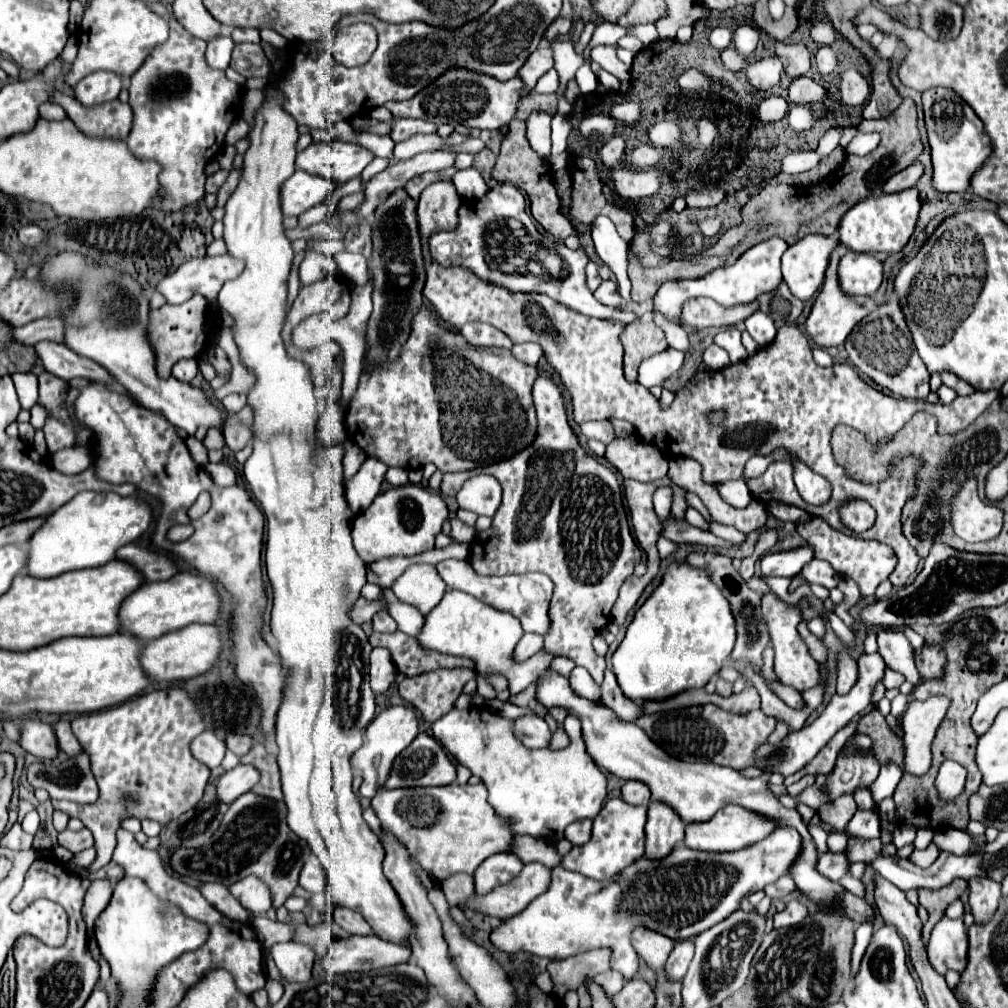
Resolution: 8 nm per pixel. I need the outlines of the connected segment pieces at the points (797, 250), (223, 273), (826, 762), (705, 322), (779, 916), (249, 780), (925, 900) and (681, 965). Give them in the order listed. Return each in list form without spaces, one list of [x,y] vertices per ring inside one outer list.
[[[810,234],[784,252],[782,276],[796,298],[810,300],[818,292],[836,246],[836,236]]]
[[[232,256],[192,258],[182,264],[174,274],[162,278],[156,286],[168,304],[182,304],[194,294],[202,294],[208,300],[216,298],[222,284],[242,272],[242,262]]]
[[[850,722],[850,724],[846,724],[842,730],[838,730],[838,732],[832,736],[832,740],[814,756],[812,762],[808,762],[800,772],[790,774],[788,778],[784,778],[784,786],[790,786],[790,784],[798,782],[804,774],[812,774],[815,776],[818,774],[828,774],[828,772],[834,768],[834,764],[836,764],[836,754],[838,754],[840,748],[846,744],[846,740],[852,736],[852,732],[856,730],[856,724],[858,724],[858,722]]]
[[[694,298],[684,304],[680,324],[694,328],[708,328],[708,326],[724,328],[744,322],[758,310],[760,310],[758,300],[754,300],[754,304],[738,304],[732,308],[722,308],[718,302],[710,298]]]
[[[790,900],[782,912],[774,914],[774,928],[788,928],[800,924],[810,910],[798,900]]]
[[[240,764],[232,770],[228,770],[220,780],[218,780],[218,798],[220,802],[234,802],[238,796],[246,794],[248,790],[258,784],[258,768],[252,768],[252,764]]]
[[[954,880],[950,886],[940,888],[940,890],[918,890],[920,896],[920,904],[928,910],[930,920],[924,924],[922,928],[922,936],[924,940],[930,938],[930,932],[934,928],[934,924],[944,916],[944,910],[948,904],[952,904],[956,898],[960,898],[960,894],[968,888],[968,882],[964,880]]]
[[[690,940],[678,942],[666,960],[666,980],[680,982],[682,976],[688,972],[692,956],[694,956],[694,942]]]

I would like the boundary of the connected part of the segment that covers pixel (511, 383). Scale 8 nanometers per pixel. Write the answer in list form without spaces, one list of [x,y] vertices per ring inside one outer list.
[[[422,306],[422,310],[418,310],[418,314],[412,320],[412,332],[410,332],[406,344],[402,346],[402,352],[400,352],[398,360],[394,364],[380,364],[378,368],[364,366],[364,372],[362,372],[360,382],[358,382],[358,388],[356,388],[352,400],[350,400],[348,408],[346,408],[346,414],[344,414],[346,434],[348,434],[348,440],[358,444],[368,456],[382,458],[384,464],[398,466],[398,468],[404,468],[404,470],[418,470],[428,462],[432,462],[442,472],[464,472],[464,470],[474,470],[478,466],[496,464],[500,460],[506,460],[506,458],[514,456],[522,448],[526,448],[536,436],[536,432],[534,432],[536,430],[536,412],[534,412],[532,394],[530,394],[532,384],[534,384],[536,378],[538,378],[538,370],[534,366],[528,366],[528,364],[516,360],[510,350],[498,348],[498,346],[490,346],[490,348],[472,346],[472,344],[466,342],[466,338],[458,330],[454,332],[454,330],[446,328],[446,324],[442,324],[428,306]]]

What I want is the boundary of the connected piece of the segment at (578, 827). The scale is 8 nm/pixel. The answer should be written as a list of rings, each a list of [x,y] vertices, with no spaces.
[[[578,820],[566,828],[564,836],[572,844],[586,844],[590,840],[590,832],[592,832],[592,820]]]

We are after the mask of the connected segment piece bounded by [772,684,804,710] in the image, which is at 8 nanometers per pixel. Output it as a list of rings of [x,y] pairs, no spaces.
[[[776,684],[772,686],[772,690],[790,706],[790,708],[796,708],[796,710],[802,710],[804,708],[804,700],[802,700],[802,694],[790,686],[784,686],[784,684]]]

